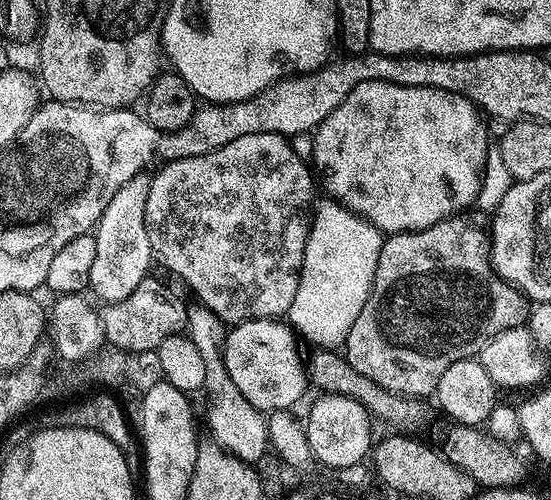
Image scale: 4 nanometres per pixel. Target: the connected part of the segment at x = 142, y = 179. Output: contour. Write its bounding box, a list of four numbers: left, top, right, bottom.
[90,174,153,305]

